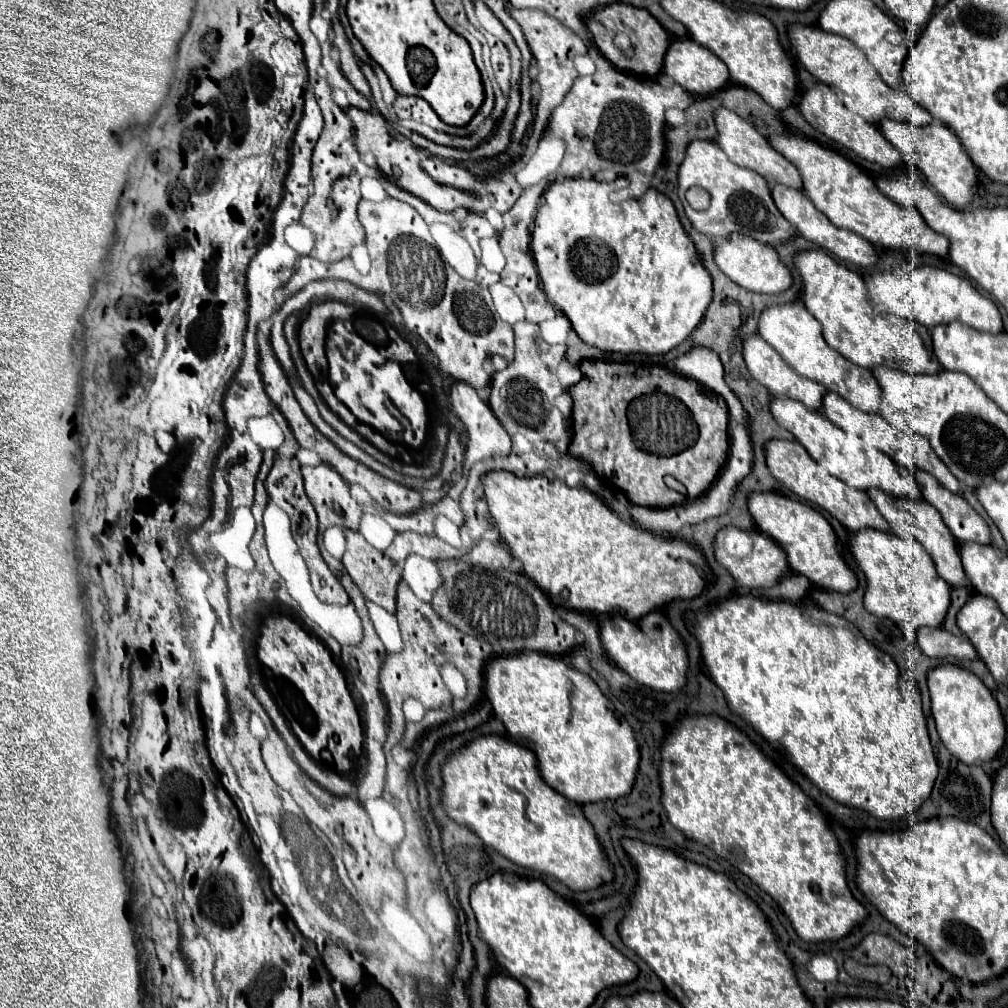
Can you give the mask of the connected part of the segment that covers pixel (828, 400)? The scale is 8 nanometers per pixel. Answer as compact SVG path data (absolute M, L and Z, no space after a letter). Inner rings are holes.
M827 392L825 398L823 398L823 414L839 428L847 430L847 432L853 432L857 436L861 436L869 446L885 452L887 456L891 456L893 462L901 462L903 466L907 468L919 468L919 470L925 470L929 474L933 474L947 490L951 492L957 492L959 494L959 480L947 470L947 466L937 458L937 454L931 450L927 438L919 436L919 434L903 434L901 430L889 426L879 414L867 414L867 412L861 412L857 410L855 406L851 406L849 402L845 402L843 398L839 398L839 394L833 394L833 392Z

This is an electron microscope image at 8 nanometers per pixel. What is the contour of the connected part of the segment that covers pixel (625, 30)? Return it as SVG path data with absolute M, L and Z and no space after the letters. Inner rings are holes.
M615 2L605 6L603 10L597 10L587 18L587 28L593 34L593 40L601 54L615 64L623 72L633 72L641 76L657 76L663 68L663 56L669 48L669 34L663 30L663 26L643 8L635 8L631 4ZM619 34L627 38L627 46L619 46Z

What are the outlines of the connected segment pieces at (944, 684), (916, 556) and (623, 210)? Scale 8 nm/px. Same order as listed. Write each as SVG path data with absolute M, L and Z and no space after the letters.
M947 664L929 670L931 712L945 748L967 764L983 764L997 756L1005 742L1005 720L991 690L969 670Z
M863 528L851 536L851 552L859 568L867 576L867 592L863 606L895 624L911 624L913 628L939 628L951 604L951 586L939 578L927 550L917 540L903 540L891 532Z
M623 176L611 182L557 178L545 192L545 202L539 208L531 234L531 250L545 296L569 316L585 344L605 352L665 354L689 338L703 320L713 284L695 244L683 230L673 202L655 188L649 188L641 198L617 200L615 194L627 186L629 180Z

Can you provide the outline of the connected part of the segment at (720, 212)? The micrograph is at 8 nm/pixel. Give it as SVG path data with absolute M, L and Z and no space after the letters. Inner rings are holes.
M695 140L687 146L685 160L679 168L679 198L683 202L687 218L693 222L695 230L711 236L713 240L723 242L723 238L729 238L731 232L749 234L755 240L761 240L771 246L779 246L795 236L795 228L783 218L783 214L777 210L769 184L755 172L747 168L735 166L717 146L717 142L711 140ZM693 186L701 186L709 192L711 204L707 210L693 210L687 200L685 192Z

